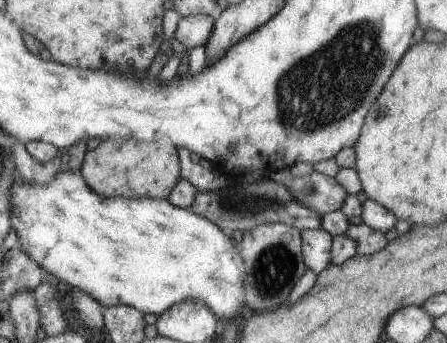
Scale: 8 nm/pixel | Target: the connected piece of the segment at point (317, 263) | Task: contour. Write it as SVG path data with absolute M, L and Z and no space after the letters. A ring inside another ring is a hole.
M302 230L301 253L304 265L318 273L330 263L330 249L333 237L324 230Z

